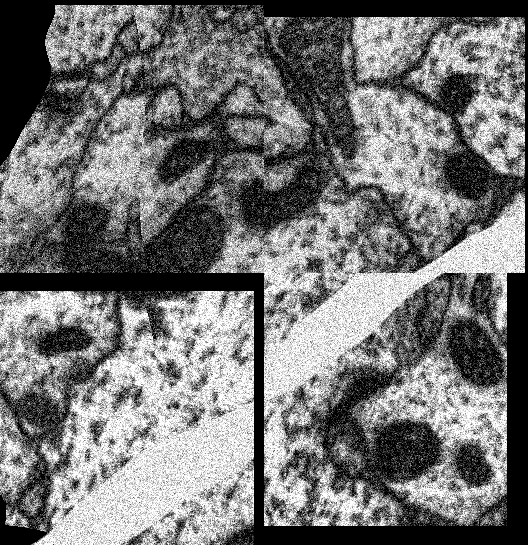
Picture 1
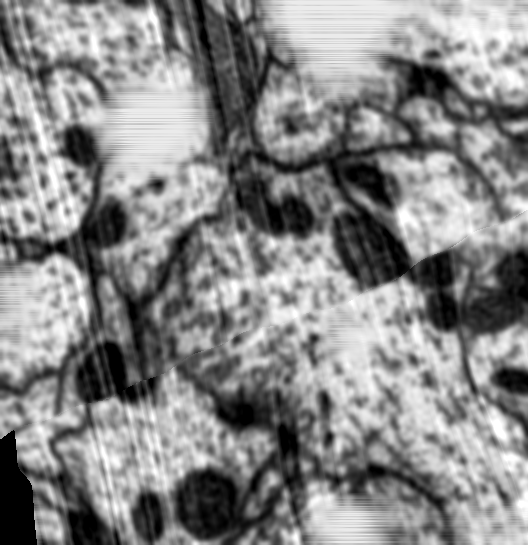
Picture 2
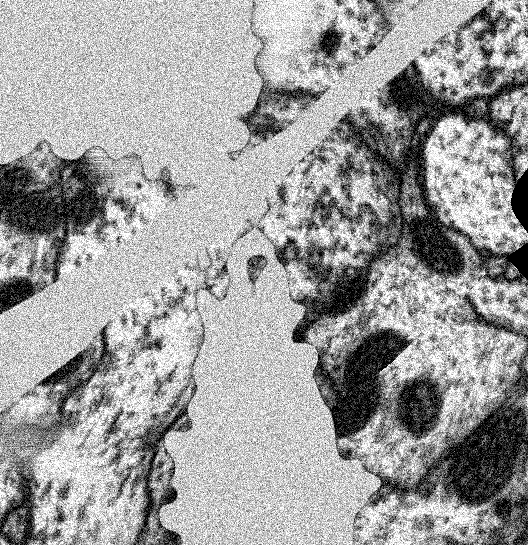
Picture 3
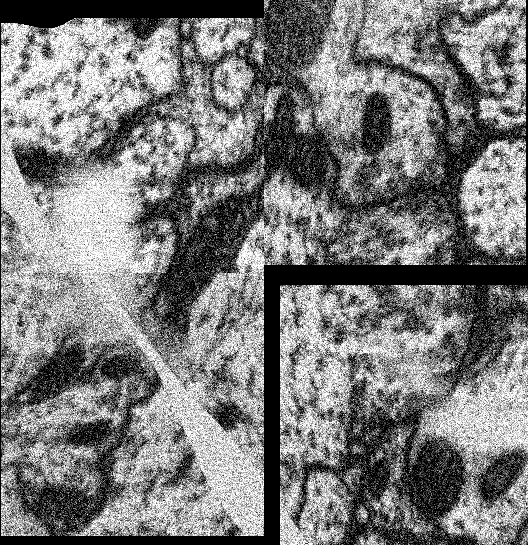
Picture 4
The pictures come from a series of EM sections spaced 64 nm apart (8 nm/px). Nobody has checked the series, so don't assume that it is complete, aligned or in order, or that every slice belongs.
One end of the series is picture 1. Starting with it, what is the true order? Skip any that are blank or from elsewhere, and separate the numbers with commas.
1, 2, 3, 4

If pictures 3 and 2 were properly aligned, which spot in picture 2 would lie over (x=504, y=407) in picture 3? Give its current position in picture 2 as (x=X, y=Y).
(x=80, y=504)

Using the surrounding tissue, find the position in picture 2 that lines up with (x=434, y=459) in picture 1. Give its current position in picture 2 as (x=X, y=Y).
(x=184, y=518)

